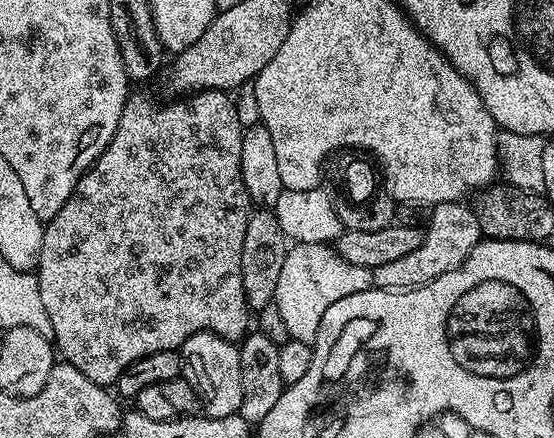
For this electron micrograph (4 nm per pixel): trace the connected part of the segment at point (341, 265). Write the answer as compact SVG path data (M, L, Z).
M297 243L286 252L272 304L279 307L279 315L283 315L292 340L312 343L317 338L319 323L323 323L323 311L327 311L331 303L339 303L339 299L347 295L372 288L373 270L347 263L332 244Z

